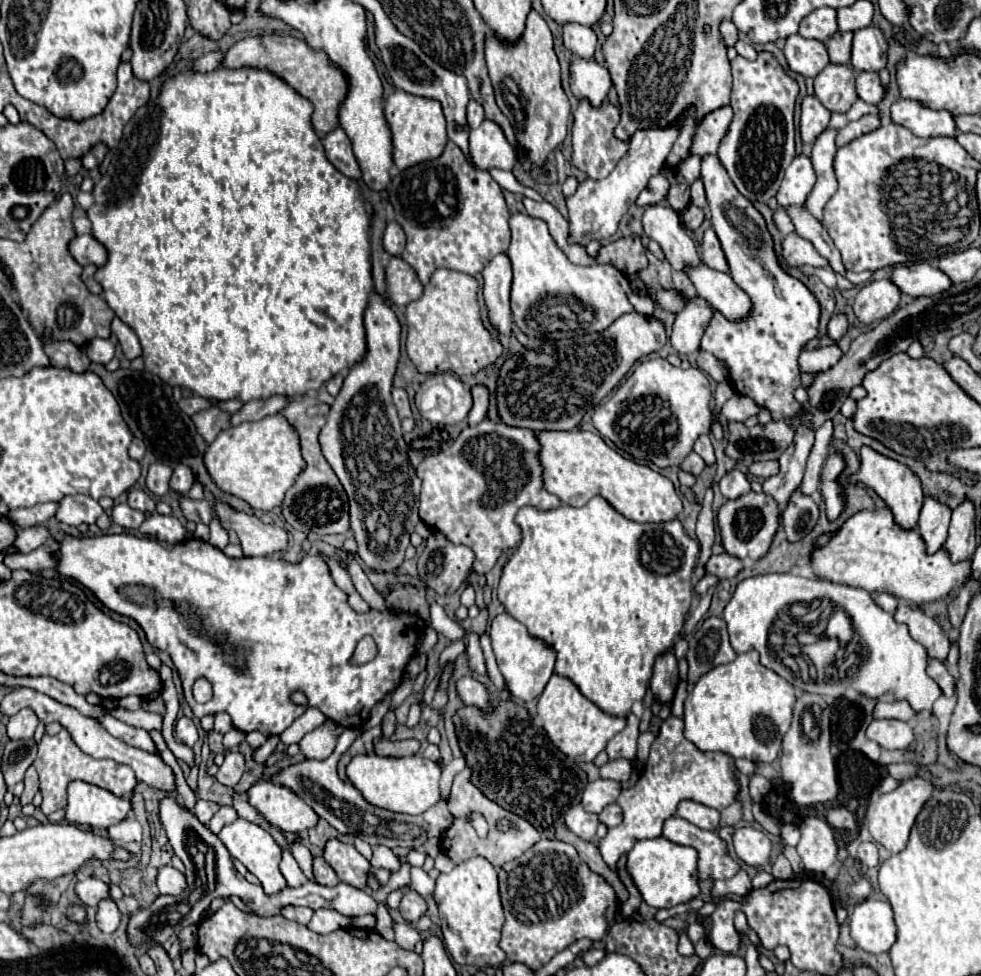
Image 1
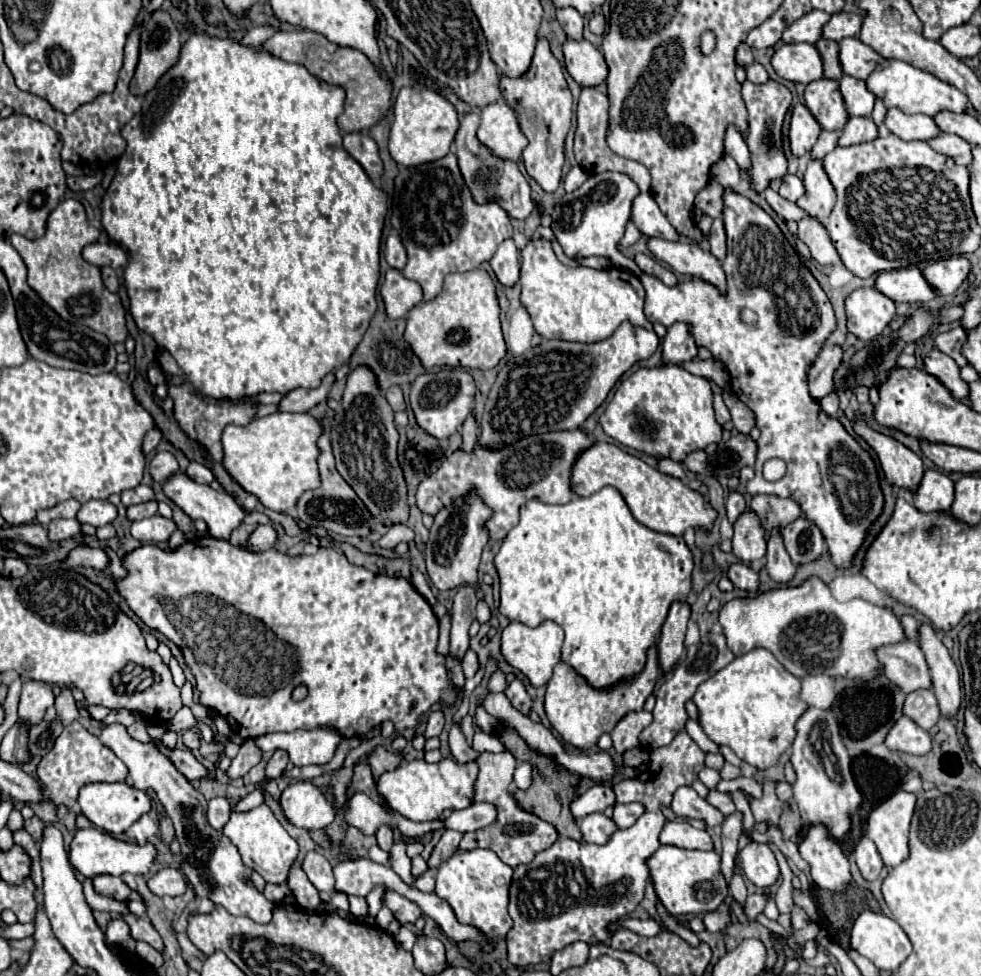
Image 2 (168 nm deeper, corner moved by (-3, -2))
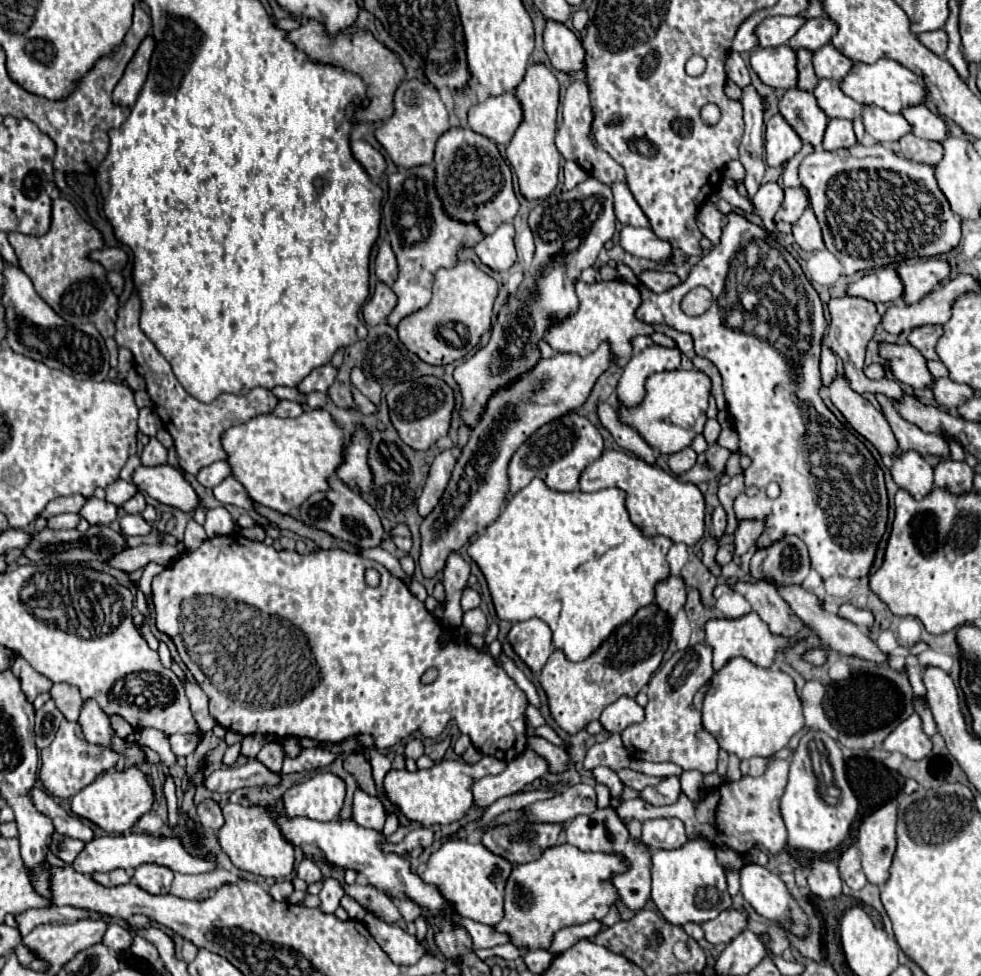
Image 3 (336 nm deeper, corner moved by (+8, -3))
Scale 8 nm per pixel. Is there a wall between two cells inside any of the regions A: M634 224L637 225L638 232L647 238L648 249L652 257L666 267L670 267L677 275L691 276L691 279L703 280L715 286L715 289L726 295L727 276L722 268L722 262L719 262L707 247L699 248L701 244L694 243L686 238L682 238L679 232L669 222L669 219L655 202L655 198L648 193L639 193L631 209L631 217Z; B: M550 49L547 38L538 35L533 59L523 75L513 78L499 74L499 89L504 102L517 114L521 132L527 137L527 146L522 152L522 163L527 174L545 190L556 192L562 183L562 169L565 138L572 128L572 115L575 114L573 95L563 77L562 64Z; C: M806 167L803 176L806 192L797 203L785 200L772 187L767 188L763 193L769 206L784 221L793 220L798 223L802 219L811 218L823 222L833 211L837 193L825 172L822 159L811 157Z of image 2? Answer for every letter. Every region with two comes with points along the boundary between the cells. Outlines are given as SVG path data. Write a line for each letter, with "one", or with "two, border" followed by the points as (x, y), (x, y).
A: two, border (647, 238), (661, 237), (672, 241), (682, 238)
B: one
C: two, border (795, 203), (810, 213), (814, 219)

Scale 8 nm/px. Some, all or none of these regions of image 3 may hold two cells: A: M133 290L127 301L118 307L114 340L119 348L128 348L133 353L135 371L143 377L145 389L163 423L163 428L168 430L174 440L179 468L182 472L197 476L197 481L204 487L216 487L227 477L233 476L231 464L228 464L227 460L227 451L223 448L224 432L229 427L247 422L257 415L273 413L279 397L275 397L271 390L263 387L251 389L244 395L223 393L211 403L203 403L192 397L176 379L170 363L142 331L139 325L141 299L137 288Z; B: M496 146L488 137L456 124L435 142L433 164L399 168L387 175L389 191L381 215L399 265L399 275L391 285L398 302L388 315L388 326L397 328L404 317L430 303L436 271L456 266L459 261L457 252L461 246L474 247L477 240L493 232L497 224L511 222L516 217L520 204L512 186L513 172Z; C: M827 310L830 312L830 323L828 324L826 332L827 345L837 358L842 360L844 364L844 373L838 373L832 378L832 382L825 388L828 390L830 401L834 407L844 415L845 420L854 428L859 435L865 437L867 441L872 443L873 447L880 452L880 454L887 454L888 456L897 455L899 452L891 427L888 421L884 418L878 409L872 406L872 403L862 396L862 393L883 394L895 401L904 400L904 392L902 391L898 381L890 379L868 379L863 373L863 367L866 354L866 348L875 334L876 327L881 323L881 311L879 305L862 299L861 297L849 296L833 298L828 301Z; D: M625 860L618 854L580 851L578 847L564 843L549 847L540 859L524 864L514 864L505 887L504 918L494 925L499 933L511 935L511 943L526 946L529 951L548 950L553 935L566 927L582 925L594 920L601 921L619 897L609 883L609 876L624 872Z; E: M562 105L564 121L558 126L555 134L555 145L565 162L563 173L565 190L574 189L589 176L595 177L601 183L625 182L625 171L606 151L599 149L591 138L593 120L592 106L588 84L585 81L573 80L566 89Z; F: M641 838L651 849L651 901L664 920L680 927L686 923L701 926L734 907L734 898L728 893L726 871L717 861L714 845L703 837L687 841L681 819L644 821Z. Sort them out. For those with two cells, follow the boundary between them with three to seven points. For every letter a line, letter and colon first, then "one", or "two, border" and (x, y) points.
A: two, border (226, 460), (216, 460), (204, 466), (197, 475)
B: two, border (433, 164), (433, 187), (443, 212), (454, 220), (472, 223), (484, 236)
C: two, border (844, 373), (849, 381), (849, 385), (861, 394)
D: one
E: two, border (564, 161), (566, 159), (574, 160), (589, 175)
F: two, border (687, 841), (676, 848), (659, 848), (651, 852)

